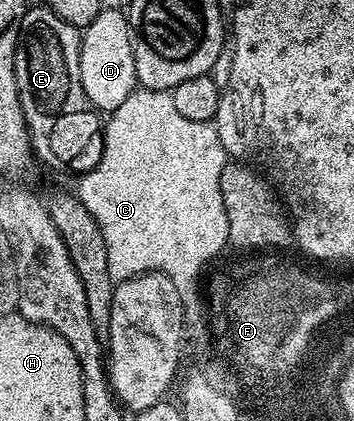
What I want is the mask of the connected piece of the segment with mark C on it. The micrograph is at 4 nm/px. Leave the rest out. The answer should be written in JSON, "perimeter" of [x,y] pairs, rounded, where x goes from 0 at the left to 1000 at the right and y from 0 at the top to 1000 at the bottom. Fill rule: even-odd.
{"perimeter":[[[381,214],[294,287],[285,368],[263,399],[212,444],[212,463],[268,518],[291,556],[302,641],[322,670],[364,665],[410,646],[458,646],[494,660],[520,696],[534,748],[562,746],[545,663],[559,637],[613,591],[647,580],[641,499],[630,499],[624,416],[641,387],[641,363],[619,337],[610,292],[540,290],[494,261],[486,216],[401,223]]]}

